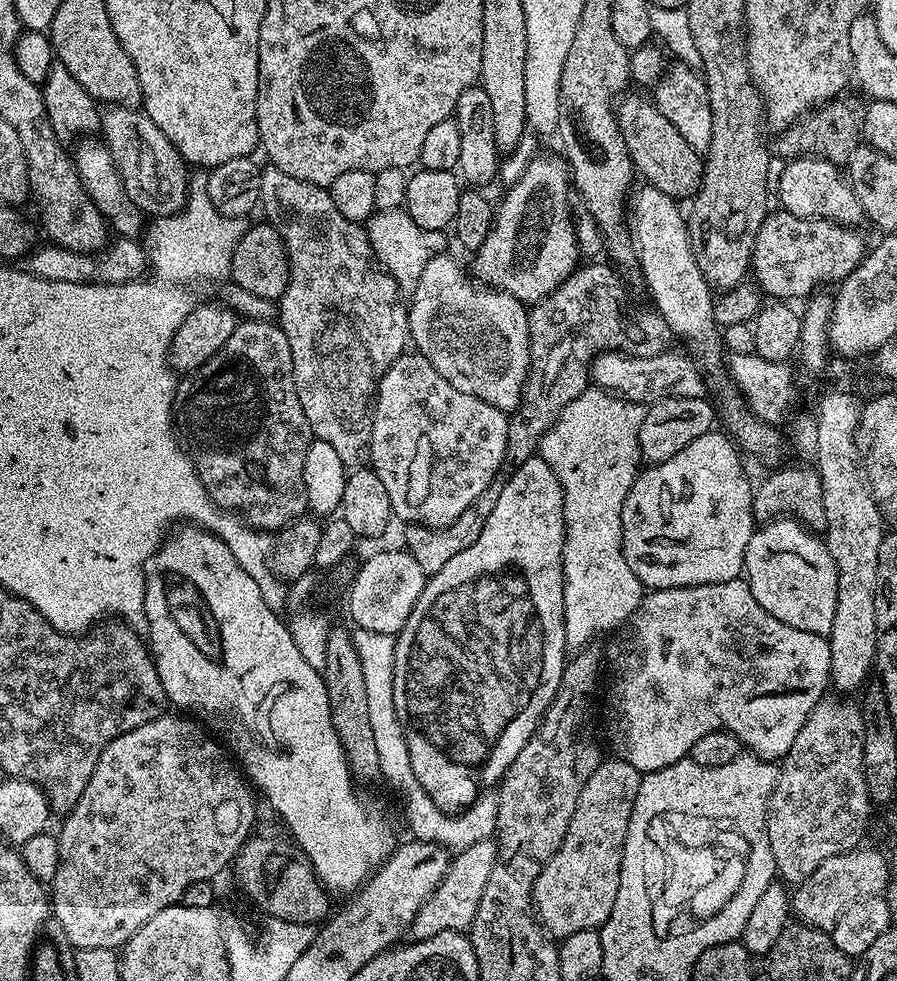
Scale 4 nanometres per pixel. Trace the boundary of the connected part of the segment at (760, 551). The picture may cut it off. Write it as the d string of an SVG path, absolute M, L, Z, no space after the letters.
M781 518L779 520L769 520L763 526L757 527L746 546L743 575L746 577L746 582L750 586L754 598L758 598L758 606L762 606L762 610L774 614L774 618L778 618L778 622L786 622L786 626L794 626L794 630L810 630L810 634L818 634L825 638L832 633L834 610L838 602L838 570L836 569L836 563L830 554L827 543L817 533L808 531L799 520L795 518Z

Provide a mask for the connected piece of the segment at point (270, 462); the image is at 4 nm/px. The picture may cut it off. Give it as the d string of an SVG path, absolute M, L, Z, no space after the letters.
M241 319L236 325L234 334L230 334L226 346L222 346L222 350L218 350L218 354L214 354L214 358L210 358L187 378L179 381L174 405L174 431L183 451L191 460L206 494L217 508L235 512L252 527L269 534L279 532L281 528L294 523L295 520L305 519L307 512L304 511L307 510L308 503L310 503L310 497L306 490L306 478L308 477L306 450L310 450L314 437L310 430L310 422L306 422L306 413L302 410L302 402L298 402L298 390L294 386L294 362L290 354L290 342L286 342L286 334L280 328L279 323L272 320Z

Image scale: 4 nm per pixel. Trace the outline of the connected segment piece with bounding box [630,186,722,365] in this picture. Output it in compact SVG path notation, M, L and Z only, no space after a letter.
M644 186L640 193L633 195L630 200L630 227L638 249L638 266L644 270L644 278L648 282L648 290L652 294L655 311L670 326L673 335L685 340L692 349L693 357L699 358L705 365L716 364L722 353L722 328L716 322L716 300L714 289L708 284L699 269L693 252L693 244L688 236L688 222L685 213L680 212L681 205L671 196L662 194L662 190L651 186Z

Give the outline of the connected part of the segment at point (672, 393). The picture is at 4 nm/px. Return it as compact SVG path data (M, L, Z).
M669 350L658 354L654 358L642 358L641 356L627 356L625 352L601 352L591 366L590 380L597 388L603 388L605 392L613 396L621 396L623 400L631 400L633 404L657 404L659 400L666 398L698 398L704 396L704 376L700 373L701 365L691 355Z

